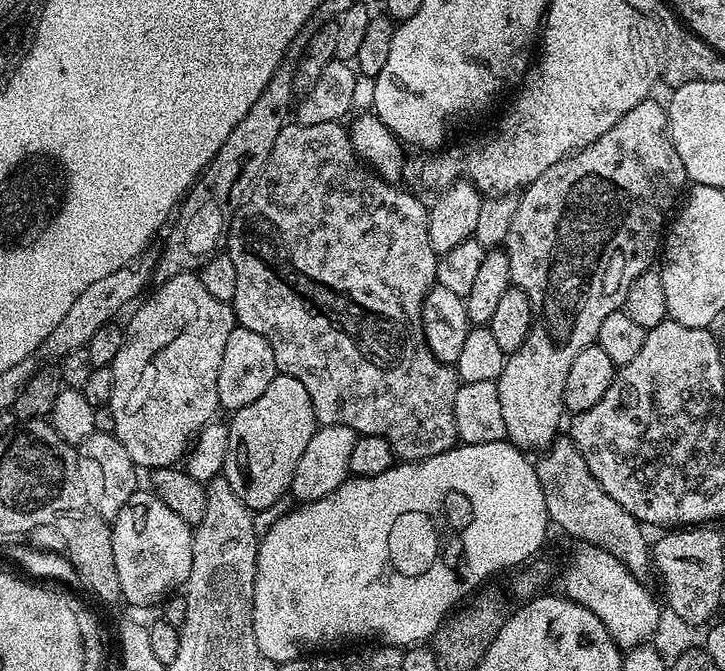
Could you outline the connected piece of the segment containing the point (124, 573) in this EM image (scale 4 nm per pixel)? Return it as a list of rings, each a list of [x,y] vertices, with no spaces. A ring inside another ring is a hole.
[[[137,490],[130,498],[130,502],[126,502],[122,510],[118,510],[116,519],[111,521],[110,527],[114,546],[114,566],[118,566],[120,594],[125,601],[129,600],[132,604],[152,604],[160,599],[163,601],[188,580],[192,561],[193,529],[185,520],[178,518],[178,514],[174,514],[174,510],[170,510],[170,506],[166,506],[166,502],[162,502],[155,492]]]

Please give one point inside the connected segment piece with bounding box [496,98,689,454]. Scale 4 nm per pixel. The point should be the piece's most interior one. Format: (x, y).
(582, 233)

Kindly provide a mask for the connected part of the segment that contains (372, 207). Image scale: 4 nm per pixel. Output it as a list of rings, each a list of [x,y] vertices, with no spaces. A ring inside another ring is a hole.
[[[341,121],[313,124],[288,122],[274,141],[274,150],[261,170],[260,177],[252,183],[252,189],[232,215],[226,233],[226,255],[230,262],[234,262],[234,274],[238,278],[234,285],[234,298],[230,302],[236,314],[237,325],[246,330],[254,330],[254,334],[262,334],[262,338],[270,342],[270,350],[274,350],[277,369],[285,376],[298,378],[298,382],[306,386],[306,394],[310,394],[310,402],[314,406],[317,425],[341,424],[350,426],[362,436],[386,438],[392,447],[393,457],[400,462],[434,458],[434,454],[442,454],[455,448],[458,443],[454,422],[454,394],[458,394],[460,389],[460,378],[453,365],[443,364],[434,358],[422,326],[424,299],[436,284],[438,259],[437,252],[430,246],[428,214],[429,209],[418,197],[403,192],[395,183],[388,183],[371,167],[362,163],[352,149],[349,129]]]

